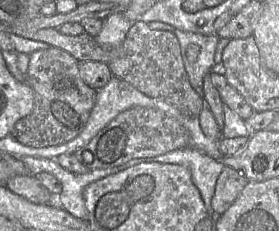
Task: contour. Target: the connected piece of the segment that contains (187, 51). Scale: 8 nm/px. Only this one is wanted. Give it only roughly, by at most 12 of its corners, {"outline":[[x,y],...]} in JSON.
{"outline":[[153,21],[153,30],[174,33],[192,87],[202,95],[203,78],[229,39],[185,32]]}

